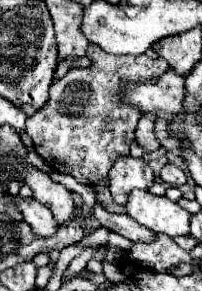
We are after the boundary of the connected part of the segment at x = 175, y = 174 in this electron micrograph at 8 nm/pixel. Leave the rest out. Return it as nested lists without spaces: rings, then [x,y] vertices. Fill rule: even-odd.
[[[166,164],[162,166],[160,170],[160,180],[166,184],[166,186],[182,186],[186,182],[186,174],[182,168],[174,166],[174,164]]]

